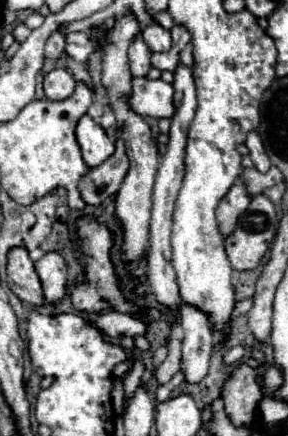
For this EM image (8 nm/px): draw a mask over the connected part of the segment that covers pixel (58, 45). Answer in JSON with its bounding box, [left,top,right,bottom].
[44,31,64,59]

